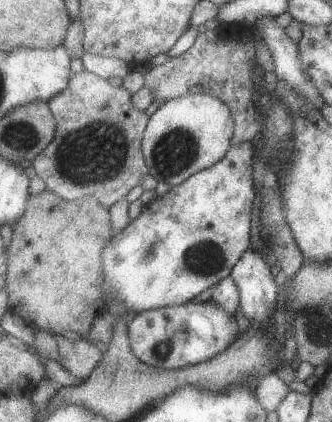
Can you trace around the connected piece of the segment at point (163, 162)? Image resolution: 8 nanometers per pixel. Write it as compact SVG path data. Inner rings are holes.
M191 93L161 104L144 133L144 158L157 182L179 186L191 176L217 165L233 146L236 120L232 109L209 93Z

